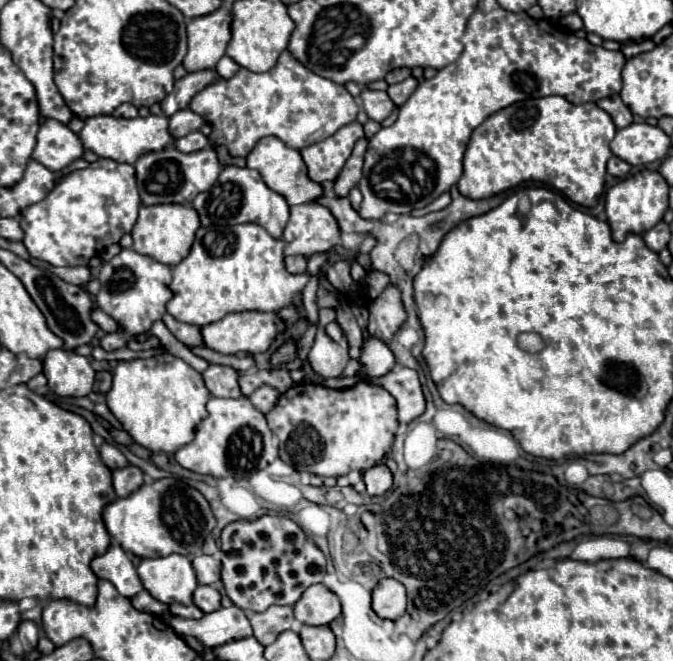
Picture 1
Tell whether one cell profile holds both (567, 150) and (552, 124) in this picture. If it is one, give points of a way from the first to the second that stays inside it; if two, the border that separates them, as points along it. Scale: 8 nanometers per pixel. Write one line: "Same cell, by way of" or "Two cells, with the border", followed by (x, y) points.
Same cell, by way of (555, 142)

